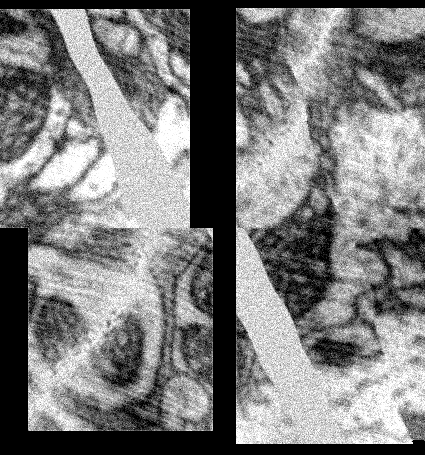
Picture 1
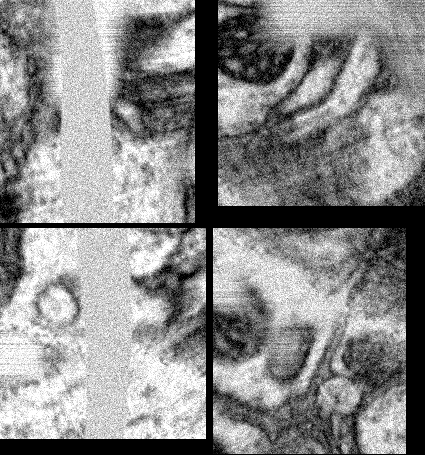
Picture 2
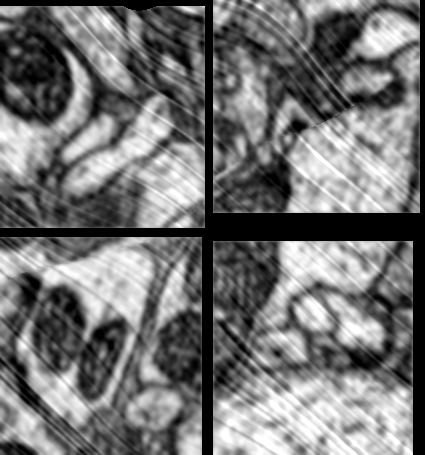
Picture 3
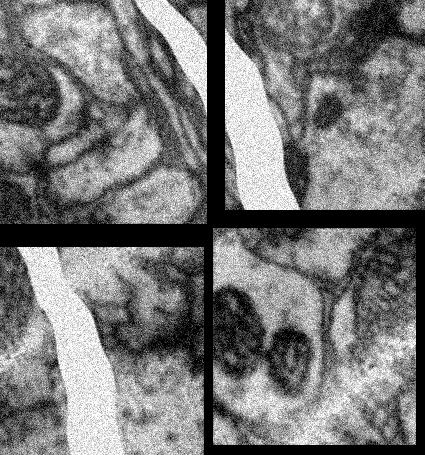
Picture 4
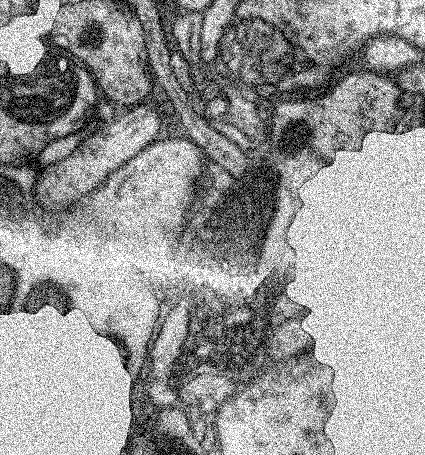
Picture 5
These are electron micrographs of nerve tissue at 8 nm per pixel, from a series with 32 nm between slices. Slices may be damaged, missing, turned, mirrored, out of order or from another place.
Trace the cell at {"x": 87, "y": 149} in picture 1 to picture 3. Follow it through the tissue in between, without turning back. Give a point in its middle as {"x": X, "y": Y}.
{"x": 107, "y": 125}

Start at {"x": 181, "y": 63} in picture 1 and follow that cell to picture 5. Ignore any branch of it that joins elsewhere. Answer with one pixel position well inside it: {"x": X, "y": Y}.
{"x": 181, "y": 71}

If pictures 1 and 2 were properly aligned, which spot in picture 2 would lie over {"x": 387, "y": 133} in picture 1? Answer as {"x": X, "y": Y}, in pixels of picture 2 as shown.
{"x": 135, "y": 165}

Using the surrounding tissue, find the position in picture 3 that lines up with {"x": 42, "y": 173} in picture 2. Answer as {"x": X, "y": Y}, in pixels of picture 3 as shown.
{"x": 310, "y": 157}

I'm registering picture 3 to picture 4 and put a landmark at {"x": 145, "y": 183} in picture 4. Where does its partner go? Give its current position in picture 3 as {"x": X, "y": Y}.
{"x": 157, "y": 160}

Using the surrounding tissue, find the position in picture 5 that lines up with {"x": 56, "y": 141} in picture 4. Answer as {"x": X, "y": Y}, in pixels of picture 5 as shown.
{"x": 60, "y": 136}

